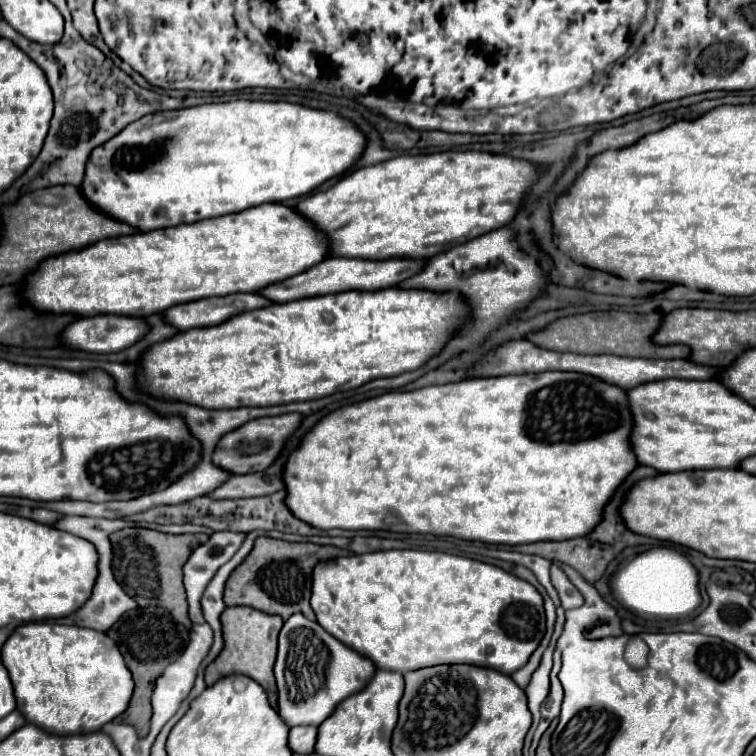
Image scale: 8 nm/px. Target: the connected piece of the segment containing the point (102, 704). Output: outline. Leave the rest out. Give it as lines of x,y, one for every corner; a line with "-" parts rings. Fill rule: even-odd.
47,622
23,624
7,638
1,650
1,658
13,682
17,710
27,716
27,722
33,722
35,726
41,726
49,732
67,732
67,734
97,732
101,730
103,724
123,714
133,696
135,684
117,644
107,634
97,630

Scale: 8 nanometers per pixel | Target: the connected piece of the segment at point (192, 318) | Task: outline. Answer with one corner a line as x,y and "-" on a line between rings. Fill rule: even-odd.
229,294
221,298
203,298
187,304
177,304
165,312
169,324
181,330
199,326
217,326
237,314
265,308
273,304
261,294

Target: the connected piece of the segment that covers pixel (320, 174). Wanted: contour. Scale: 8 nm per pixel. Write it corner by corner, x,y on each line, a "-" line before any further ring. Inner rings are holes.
235,100
235,102
201,104
201,106
193,106
193,108
155,112
155,114
149,114
149,116
129,124
121,134
113,136
109,142
105,142
105,146
101,146
93,152
93,158
89,158
89,162
87,162
85,182
81,186
85,186
85,194
89,194
89,198
93,198
93,202
97,202
97,206
105,206
105,210
109,210
109,214
117,214
117,218
125,218
125,222
129,222
129,226
135,226
143,232
149,232
149,230
157,230
157,228
179,226
181,222
191,224
191,222
199,222
205,218
217,218
223,214
241,212
241,210
247,210
247,208
253,208
253,206
259,206
265,202
283,202
283,200
311,194
325,180
341,176
353,164
357,164
361,154
365,152
365,146
367,146
365,134
351,120
347,120
331,110
315,110
315,108
301,106
301,104
265,102
265,100

